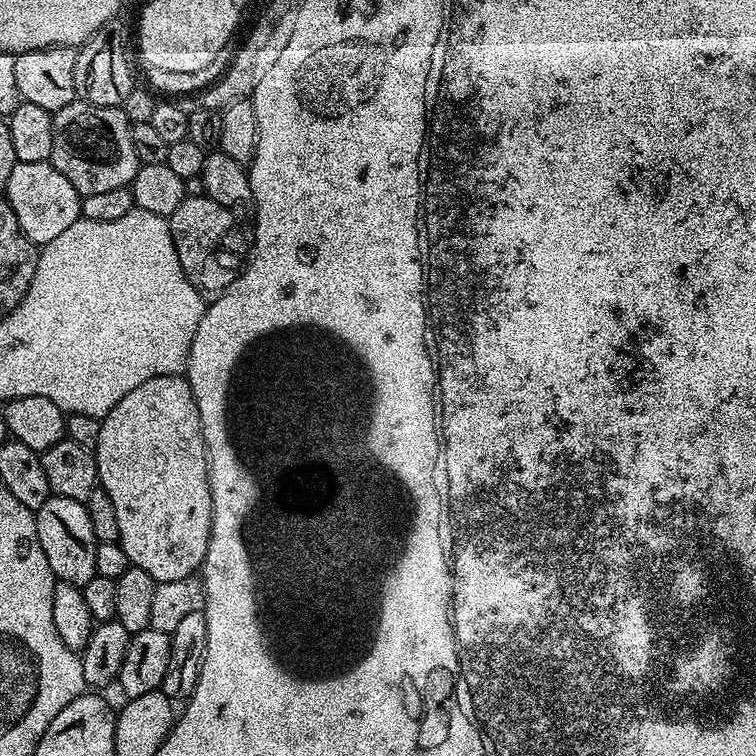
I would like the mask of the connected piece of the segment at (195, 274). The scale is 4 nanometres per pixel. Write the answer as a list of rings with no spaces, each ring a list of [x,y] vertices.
[[[185,196],[182,206],[178,206],[178,210],[174,210],[172,216],[167,217],[168,229],[170,230],[170,238],[174,242],[174,250],[178,250],[178,262],[182,262],[182,270],[186,274],[186,278],[192,283],[193,286],[199,290],[202,294],[219,294],[224,291],[225,288],[229,288],[234,281],[240,277],[241,272],[244,271],[245,263],[250,255],[250,232],[244,229],[244,224],[237,213],[231,212],[226,206],[218,206],[218,202],[214,202],[209,196]]]

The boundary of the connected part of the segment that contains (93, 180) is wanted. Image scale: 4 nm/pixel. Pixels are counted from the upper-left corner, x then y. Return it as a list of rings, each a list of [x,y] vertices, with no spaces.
[[[77,98],[70,106],[54,113],[52,121],[54,150],[50,162],[74,185],[81,197],[107,194],[109,190],[131,185],[141,163],[134,154],[132,125],[128,123],[123,107],[94,106]]]

